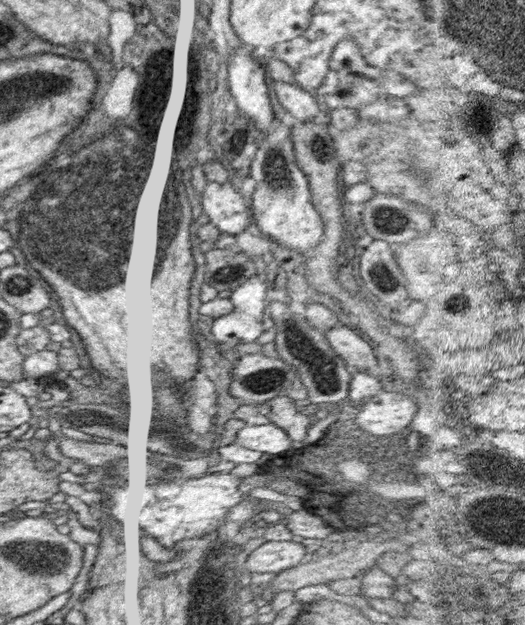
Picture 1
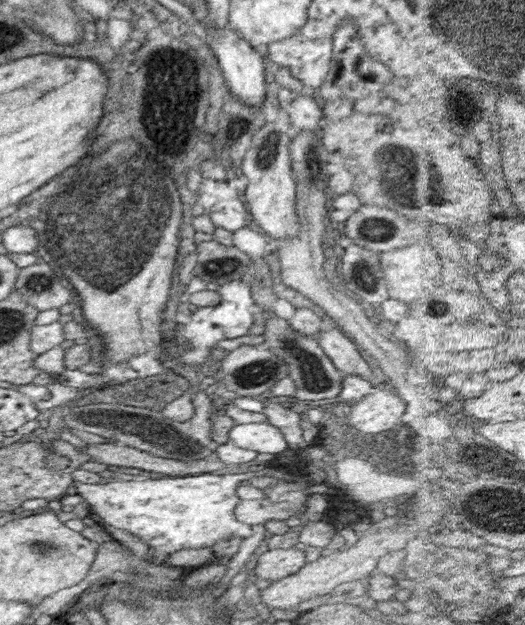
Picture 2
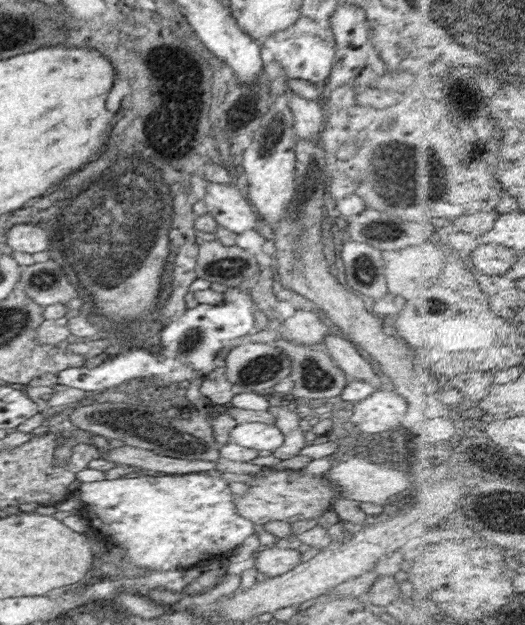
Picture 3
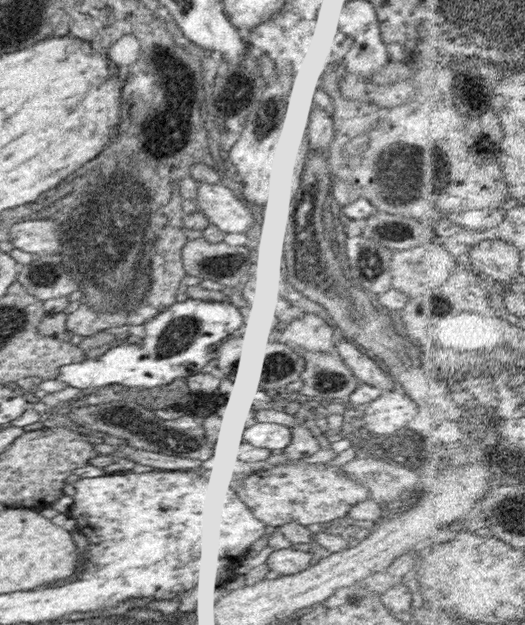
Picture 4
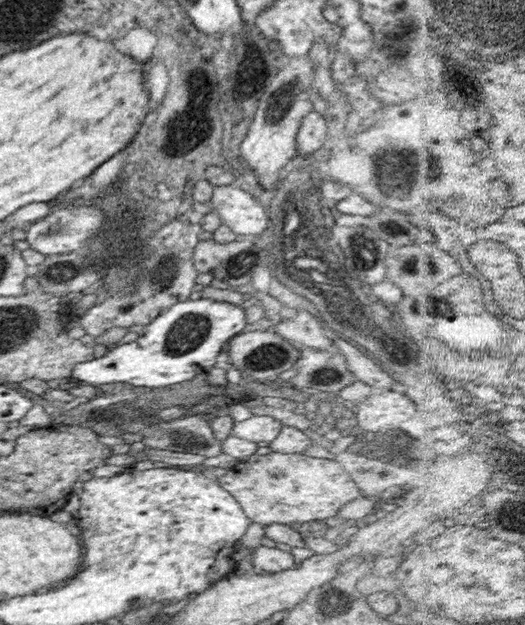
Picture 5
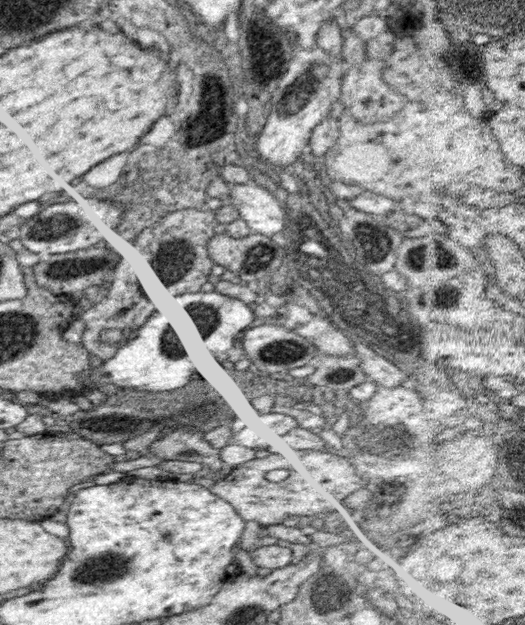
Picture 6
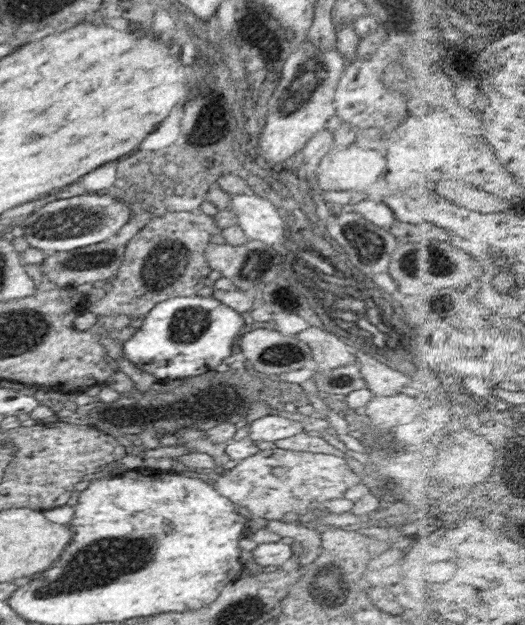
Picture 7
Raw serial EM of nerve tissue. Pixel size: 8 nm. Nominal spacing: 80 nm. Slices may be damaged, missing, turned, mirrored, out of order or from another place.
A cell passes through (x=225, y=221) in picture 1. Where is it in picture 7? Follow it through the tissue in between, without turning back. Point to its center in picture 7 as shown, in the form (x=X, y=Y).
(x=259, y=219)

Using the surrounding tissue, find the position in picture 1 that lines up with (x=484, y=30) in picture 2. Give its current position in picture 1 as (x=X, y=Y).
(x=503, y=40)

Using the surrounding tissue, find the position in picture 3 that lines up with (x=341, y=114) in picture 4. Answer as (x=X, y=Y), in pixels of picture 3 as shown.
(x=333, y=113)

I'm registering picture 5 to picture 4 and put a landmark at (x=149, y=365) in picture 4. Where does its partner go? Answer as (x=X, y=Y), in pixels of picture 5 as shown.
(x=158, y=365)

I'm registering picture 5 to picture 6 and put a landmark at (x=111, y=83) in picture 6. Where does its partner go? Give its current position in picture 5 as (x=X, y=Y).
(x=109, y=84)

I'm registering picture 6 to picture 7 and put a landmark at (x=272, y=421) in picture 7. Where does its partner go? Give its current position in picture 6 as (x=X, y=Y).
(x=276, y=417)

